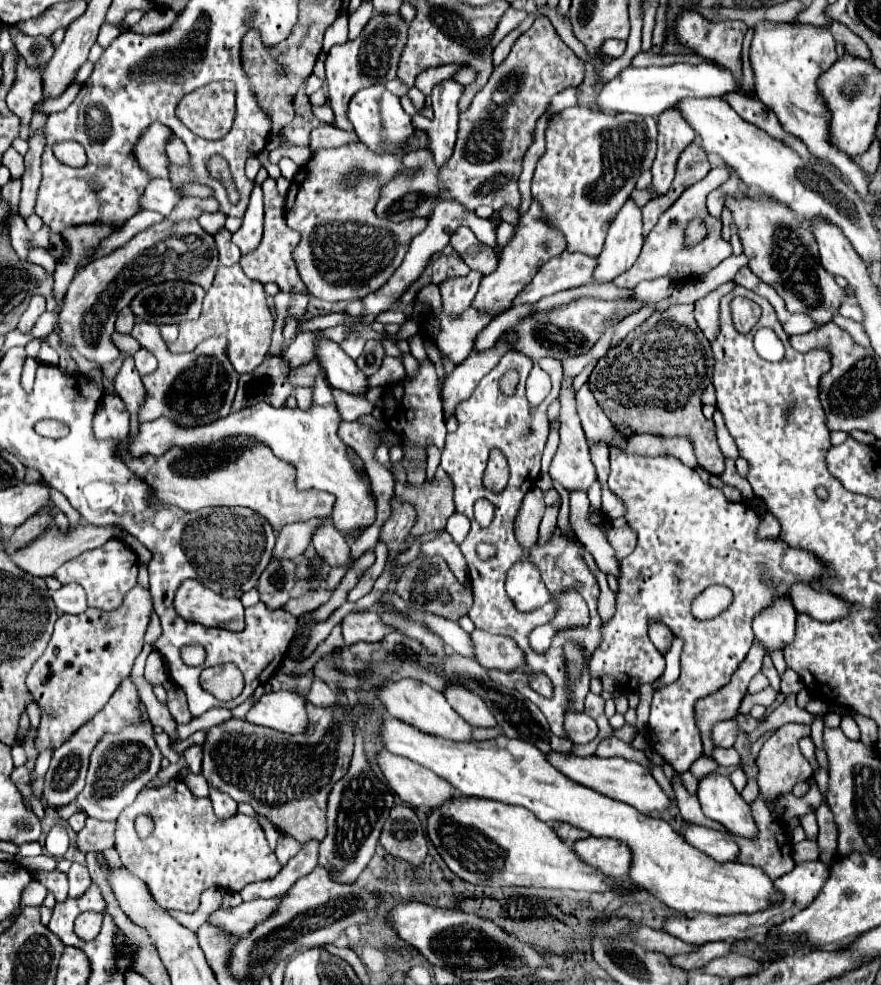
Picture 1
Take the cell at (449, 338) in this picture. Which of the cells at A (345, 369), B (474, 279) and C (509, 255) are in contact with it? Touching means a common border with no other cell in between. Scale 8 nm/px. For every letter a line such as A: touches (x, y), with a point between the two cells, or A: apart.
A: apart
B: touches (452, 314)
C: touches (482, 312)

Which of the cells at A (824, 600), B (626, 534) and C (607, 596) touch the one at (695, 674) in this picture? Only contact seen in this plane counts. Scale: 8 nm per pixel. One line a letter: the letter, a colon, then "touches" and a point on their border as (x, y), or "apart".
A: touches (796, 581)
B: touches (635, 544)
C: touches (615, 609)

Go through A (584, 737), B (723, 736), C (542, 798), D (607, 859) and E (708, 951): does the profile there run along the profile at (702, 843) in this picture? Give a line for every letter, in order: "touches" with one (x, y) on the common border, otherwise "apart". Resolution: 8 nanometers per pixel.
A: apart
B: apart
C: touches (703, 851)
D: apart
E: apart

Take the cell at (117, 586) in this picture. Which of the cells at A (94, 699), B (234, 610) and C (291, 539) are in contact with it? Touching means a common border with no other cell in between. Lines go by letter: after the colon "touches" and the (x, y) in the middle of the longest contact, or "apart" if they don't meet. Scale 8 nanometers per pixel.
A: touches (118, 607)
B: apart
C: apart

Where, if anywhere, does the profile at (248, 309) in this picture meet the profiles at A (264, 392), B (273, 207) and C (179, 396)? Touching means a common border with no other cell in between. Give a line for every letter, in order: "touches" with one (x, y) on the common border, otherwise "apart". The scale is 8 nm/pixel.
A: touches (254, 369)
B: touches (247, 275)
C: touches (202, 341)

